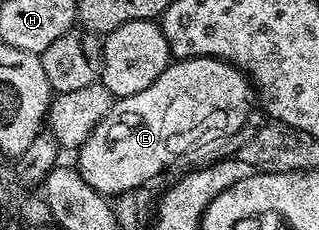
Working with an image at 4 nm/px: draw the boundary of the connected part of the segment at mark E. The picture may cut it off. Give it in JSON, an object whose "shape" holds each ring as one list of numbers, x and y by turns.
{"shape":[[183,58,181,60,171,61,170,66,164,72,160,72,160,76,152,84,148,84,148,88,144,88,144,92,136,92,136,96,128,96,115,101,113,108,108,112,108,116,104,116,104,120,100,120,100,124,96,124,96,128,84,140,82,146,77,147,78,162,76,169,80,176,105,196,117,196,130,191,137,191,142,188,146,181,152,176,156,176,161,170,165,169,170,162,176,160,184,152,188,152,193,146,200,145,204,141,216,140,217,137,226,137,229,134,235,134,243,129,244,124,250,118,250,94,252,98,252,83,243,74,238,67,233,66,230,62,225,62,222,58]]}

